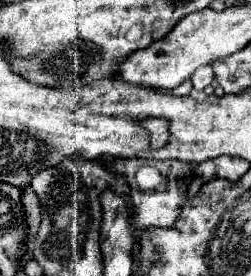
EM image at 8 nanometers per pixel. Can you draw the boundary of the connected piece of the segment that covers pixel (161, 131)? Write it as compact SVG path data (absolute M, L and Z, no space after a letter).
M149 118L149 120L145 120L145 128L151 132L151 142L153 142L155 148L161 146L161 144L165 144L165 140L169 136L165 120L161 120L161 118Z

